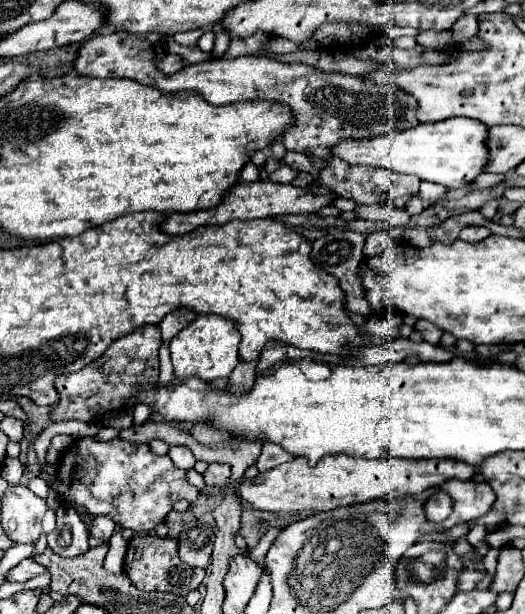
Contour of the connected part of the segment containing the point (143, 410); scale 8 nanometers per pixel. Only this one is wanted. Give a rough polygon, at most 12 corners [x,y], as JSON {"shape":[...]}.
{"shape":[[138,404],[133,410],[135,425],[144,424],[152,414],[149,406]]}

